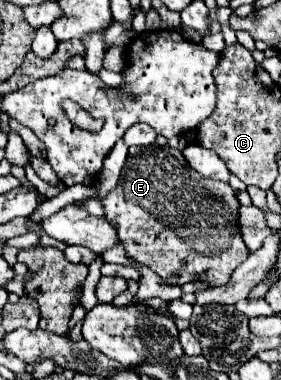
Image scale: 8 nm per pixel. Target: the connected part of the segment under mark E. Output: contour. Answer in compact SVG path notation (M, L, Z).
M130 147L128 159L122 167L120 181L114 191L100 199L104 217L116 227L118 237L124 241L126 253L156 271L166 283L182 285L192 277L208 277L218 285L226 285L232 271L248 259L246 245L240 241L240 231L236 229L236 209L238 199L228 183L200 177L184 161L182 153L172 147Z

